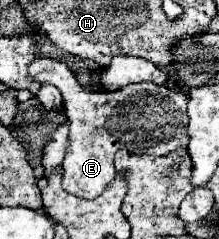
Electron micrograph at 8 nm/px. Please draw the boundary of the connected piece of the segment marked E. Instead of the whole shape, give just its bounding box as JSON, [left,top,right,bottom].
[27,57,187,199]

